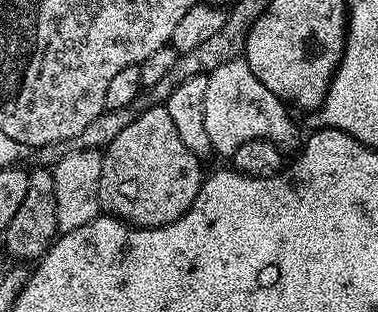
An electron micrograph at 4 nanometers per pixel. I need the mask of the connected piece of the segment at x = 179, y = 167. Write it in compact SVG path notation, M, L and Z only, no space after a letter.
M164 106L151 108L131 120L131 124L127 124L127 128L123 128L123 132L119 132L119 136L115 136L115 140L111 140L111 144L105 147L101 159L103 172L99 176L99 200L102 211L138 228L166 226L179 220L179 216L191 208L203 181L202 159L196 158L191 148L183 144L175 123Z

